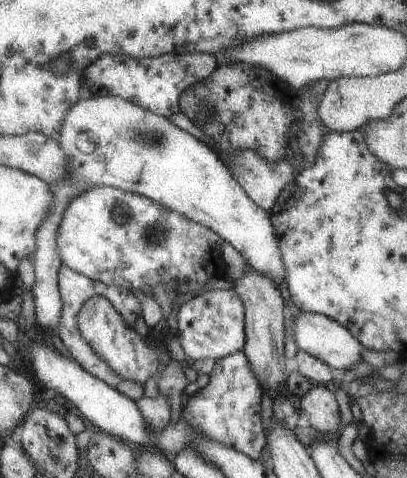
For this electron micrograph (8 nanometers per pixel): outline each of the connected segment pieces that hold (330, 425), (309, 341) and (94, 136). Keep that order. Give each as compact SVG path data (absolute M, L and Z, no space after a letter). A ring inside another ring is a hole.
M318 385L310 389L300 402L301 413L308 417L312 428L331 436L331 433L340 428L340 406L334 392L326 385Z
M300 311L300 314L294 316L292 330L294 331L297 350L302 350L316 358L322 359L322 362L328 364L330 368L346 372L354 364L362 361L362 350L365 349L363 344L359 343L357 338L354 338L354 334L350 334L348 328L329 316L310 311Z
M92 95L88 100L77 102L76 106L70 110L58 141L72 158L70 176L66 182L52 183L54 206L52 206L52 212L46 216L46 222L38 230L38 250L33 256L37 272L35 286L37 315L39 323L48 330L48 335L58 330L64 318L64 293L61 291L60 278L64 262L59 251L61 224L71 202L96 187L114 186L126 192L134 192L134 194L154 199L154 202L162 203L162 206L166 206L168 210L174 210L189 220L210 227L210 230L222 236L222 240L232 244L254 270L270 276L272 280L278 282L278 286L286 282L285 260L282 258L280 248L281 239L274 230L269 213L262 210L261 206L257 206L248 197L233 178L228 167L222 163L218 153L192 134L172 124L168 118L142 110L140 106L136 106L121 96Z

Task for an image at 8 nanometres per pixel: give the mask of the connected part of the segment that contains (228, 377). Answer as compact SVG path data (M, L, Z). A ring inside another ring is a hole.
M242 350L215 362L209 383L185 399L181 417L198 434L204 434L218 444L224 444L252 460L258 460L262 448L266 446L260 416L260 398L262 383L258 382L257 374L254 374L253 366L250 366L249 358L246 358L246 353Z

